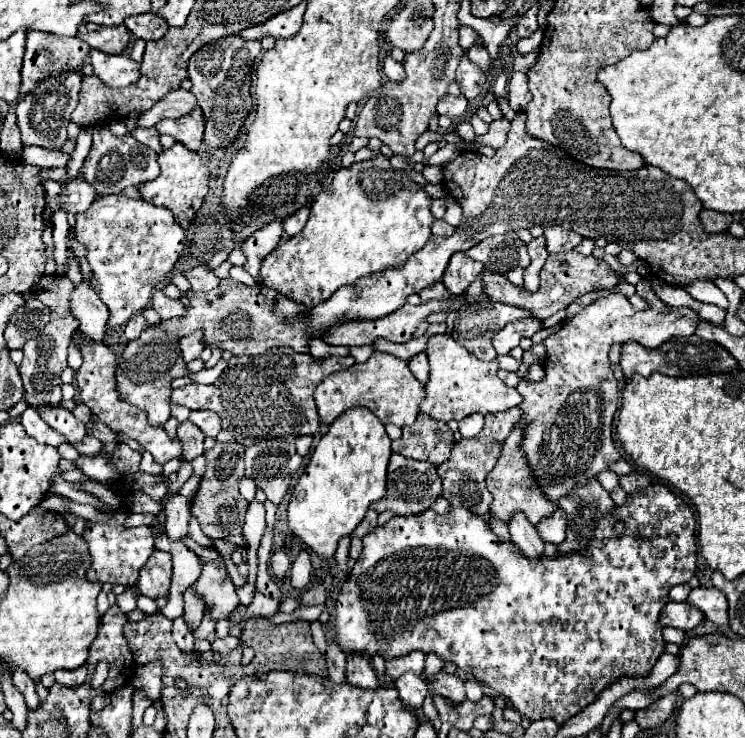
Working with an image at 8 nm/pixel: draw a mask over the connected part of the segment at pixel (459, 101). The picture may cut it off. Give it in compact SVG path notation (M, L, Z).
M446 95L438 103L438 115L446 115L450 119L460 119L466 111L466 97L454 97Z

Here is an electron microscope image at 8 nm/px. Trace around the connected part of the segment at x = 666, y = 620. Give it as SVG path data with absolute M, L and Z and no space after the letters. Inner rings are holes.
M666 603L664 611L660 613L662 627L674 627L682 631L694 629L702 619L704 619L702 611L688 603Z

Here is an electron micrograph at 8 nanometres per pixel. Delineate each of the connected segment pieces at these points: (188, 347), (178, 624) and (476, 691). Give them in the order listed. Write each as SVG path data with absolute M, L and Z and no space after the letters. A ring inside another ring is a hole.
M196 331L194 335L182 337L182 339L178 341L178 347L180 347L180 353L182 353L184 363L190 363L190 361L194 361L194 359L200 357L200 353L202 353L202 349L204 349L204 345L200 343L200 339L202 339L202 333Z
M182 617L173 620L172 636L178 648L184 653L194 652L194 637Z
M466 681L466 697L470 701L479 701L484 696L482 685L476 681Z

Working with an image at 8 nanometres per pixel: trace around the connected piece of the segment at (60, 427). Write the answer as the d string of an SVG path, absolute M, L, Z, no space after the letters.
M42 407L38 413L52 429L56 429L60 435L64 435L68 443L82 441L84 423L78 421L68 409L64 409L64 407Z

